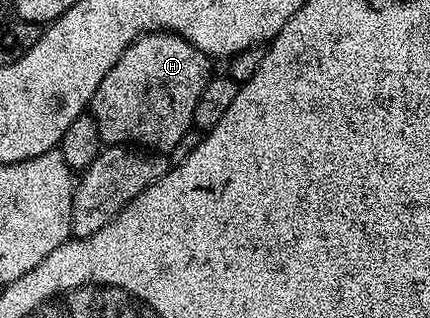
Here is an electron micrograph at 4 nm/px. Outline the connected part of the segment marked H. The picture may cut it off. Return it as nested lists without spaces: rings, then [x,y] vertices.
[[[149,32],[139,36],[133,44],[110,66],[106,78],[98,82],[98,90],[90,105],[90,114],[98,126],[101,145],[139,146],[156,154],[168,154],[184,140],[188,131],[193,131],[194,106],[210,79],[210,57],[198,50],[186,38],[172,32]]]

